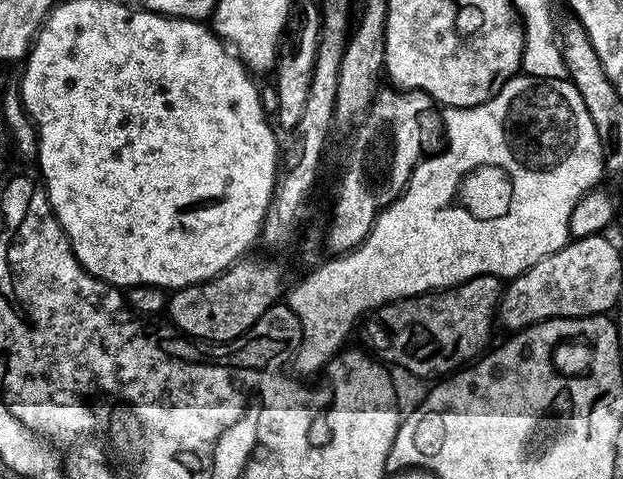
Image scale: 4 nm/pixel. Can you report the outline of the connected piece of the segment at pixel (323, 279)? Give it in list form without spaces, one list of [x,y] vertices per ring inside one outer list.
[[[517,76],[508,79],[504,87],[496,92],[490,100],[486,100],[477,106],[462,106],[448,108],[443,111],[444,138],[452,143],[445,145],[439,152],[425,157],[414,168],[410,180],[406,184],[404,193],[391,202],[385,210],[376,217],[372,230],[366,236],[362,245],[348,253],[333,257],[333,262],[324,262],[313,274],[308,274],[304,282],[296,286],[296,294],[289,293],[286,298],[287,305],[295,308],[300,315],[300,328],[302,341],[294,355],[294,366],[304,374],[312,374],[323,371],[328,361],[345,345],[344,337],[352,330],[352,325],[361,316],[367,315],[385,302],[399,302],[402,298],[413,298],[415,294],[426,294],[438,290],[446,290],[450,286],[459,286],[460,283],[470,280],[474,276],[489,274],[501,280],[511,280],[519,276],[523,270],[530,269],[538,260],[550,256],[567,246],[570,241],[568,225],[570,216],[589,190],[595,190],[601,185],[600,177],[605,177],[606,171],[603,162],[603,152],[600,147],[598,134],[594,130],[594,123],[586,112],[586,106],[582,102],[582,96],[568,80],[555,78],[529,78]]]

